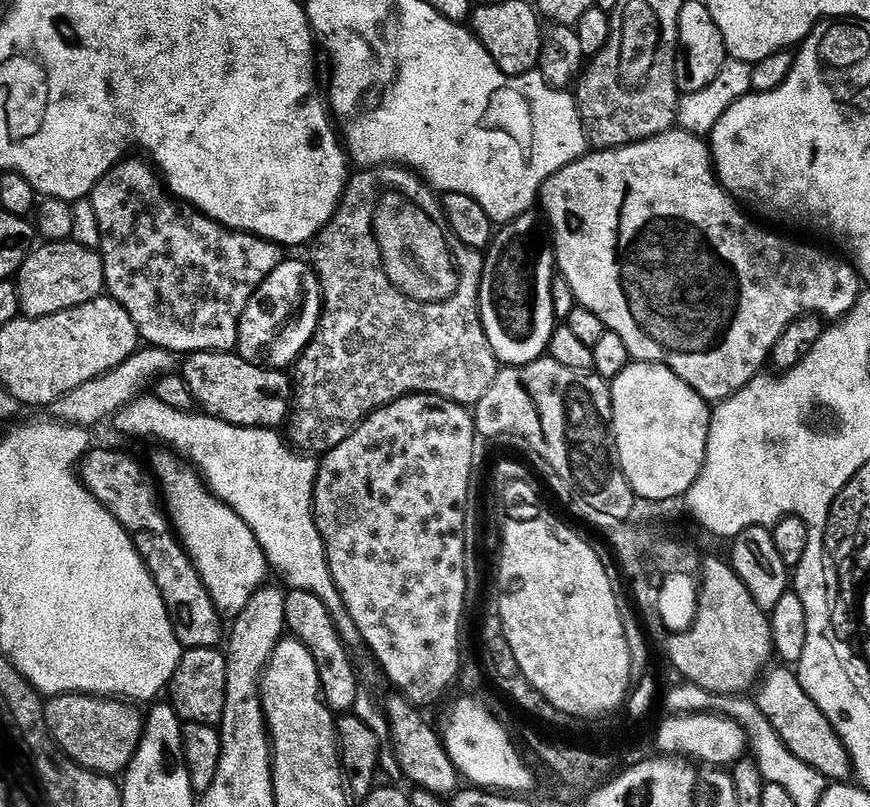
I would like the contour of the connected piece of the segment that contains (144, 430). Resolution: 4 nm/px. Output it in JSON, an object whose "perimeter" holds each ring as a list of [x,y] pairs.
{"perimeter":[[[141,394],[129,401],[112,415],[110,427],[124,436],[161,440],[172,447],[169,449],[187,457],[212,493],[254,530],[254,538],[258,538],[258,546],[262,546],[266,554],[269,569],[275,575],[277,572],[289,589],[306,590],[322,598],[322,606],[330,610],[330,618],[336,623],[345,645],[352,650],[361,647],[360,631],[336,589],[326,546],[312,513],[318,464],[311,455],[293,450],[279,431],[234,426],[207,414],[174,410],[174,406],[166,406],[166,402],[154,394]]]}

